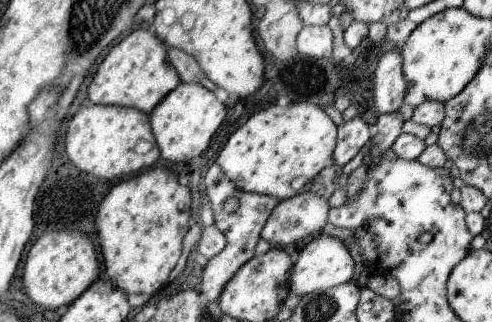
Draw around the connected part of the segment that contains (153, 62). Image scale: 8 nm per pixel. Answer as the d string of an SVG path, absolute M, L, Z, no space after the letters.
M136 30L116 43L98 66L88 86L93 104L116 105L141 110L149 115L180 83L177 70L166 54L167 45L148 30Z

